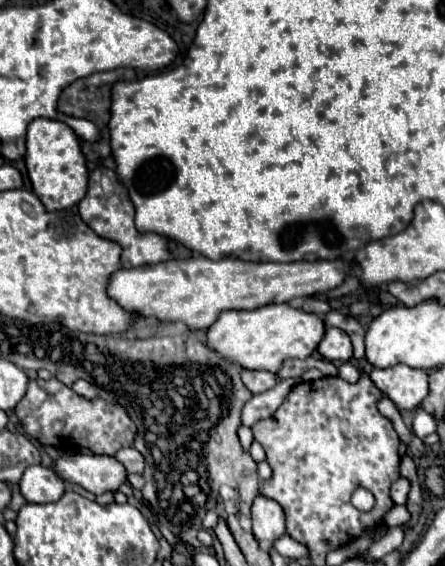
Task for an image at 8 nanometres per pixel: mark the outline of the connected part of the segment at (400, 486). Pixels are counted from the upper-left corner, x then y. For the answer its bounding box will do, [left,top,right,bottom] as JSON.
[391,477,411,505]

